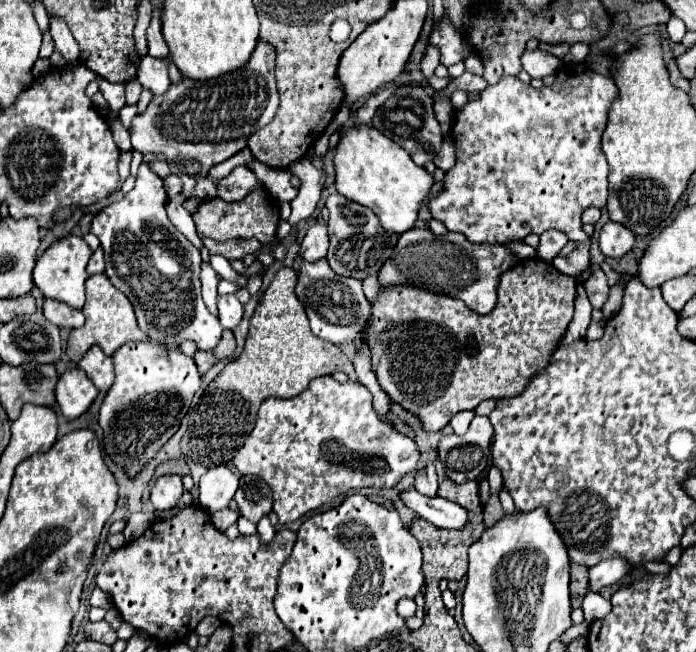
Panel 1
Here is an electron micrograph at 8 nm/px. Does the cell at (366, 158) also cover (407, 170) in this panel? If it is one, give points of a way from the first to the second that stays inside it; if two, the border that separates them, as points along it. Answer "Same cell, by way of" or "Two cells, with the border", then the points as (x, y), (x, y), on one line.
Same cell, by way of (387, 161)

